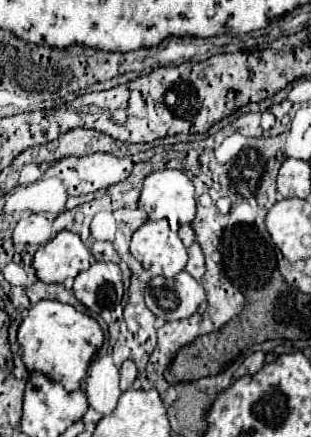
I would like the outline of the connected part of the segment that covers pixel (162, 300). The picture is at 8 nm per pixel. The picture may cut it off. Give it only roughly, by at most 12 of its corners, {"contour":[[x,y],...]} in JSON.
{"contour":[[185,270],[155,276],[145,304],[161,320],[193,316],[203,284]]}

